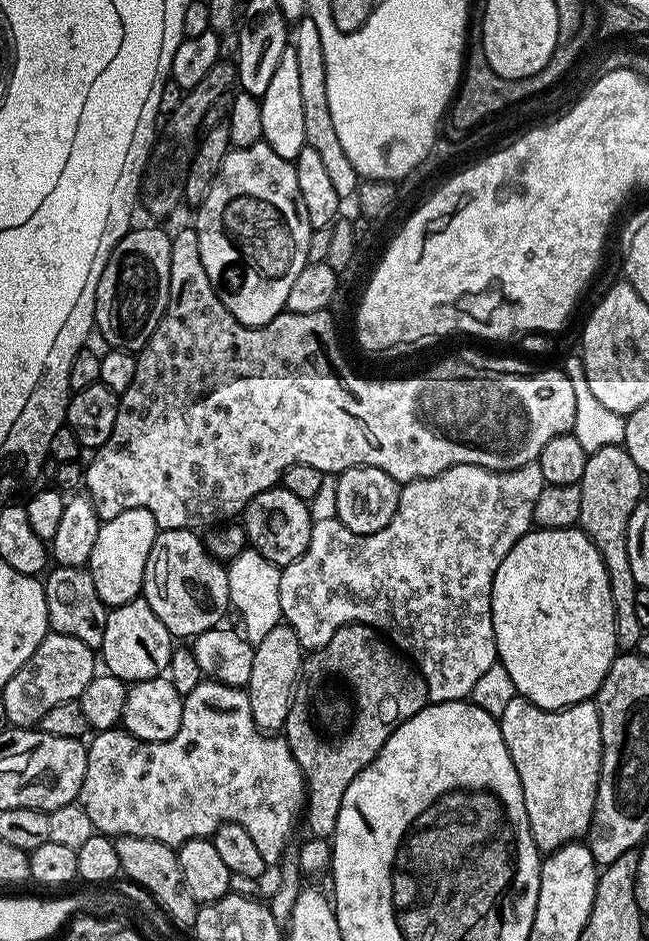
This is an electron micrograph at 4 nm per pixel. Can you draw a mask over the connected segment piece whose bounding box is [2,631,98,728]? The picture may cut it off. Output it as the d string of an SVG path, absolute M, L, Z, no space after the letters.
M49 631L48 635L42 638L38 650L34 650L34 654L21 666L18 674L14 674L10 682L6 682L2 690L9 725L17 728L39 725L46 710L54 710L54 706L58 706L63 700L79 700L82 690L86 690L97 672L98 660L93 649L78 642L78 638Z

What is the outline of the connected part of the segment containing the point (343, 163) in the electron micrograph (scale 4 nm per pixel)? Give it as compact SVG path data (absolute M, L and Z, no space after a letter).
M301 18L294 24L294 47L298 54L298 79L302 89L302 123L306 130L306 147L320 155L334 190L342 198L355 197L362 178L350 166L346 150L342 150L342 141L334 131L334 118L330 118L330 98L326 98L326 58L322 54L322 38L318 38L318 26L307 18Z

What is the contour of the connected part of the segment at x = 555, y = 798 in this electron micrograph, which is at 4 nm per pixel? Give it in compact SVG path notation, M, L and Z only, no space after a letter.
M526 697L510 698L506 710L499 716L502 742L510 750L514 770L522 782L522 794L526 802L526 818L530 822L530 834L541 853L556 852L562 846L575 844L587 837L596 805L596 787L600 781L600 711L592 700L571 704L569 708L539 708Z

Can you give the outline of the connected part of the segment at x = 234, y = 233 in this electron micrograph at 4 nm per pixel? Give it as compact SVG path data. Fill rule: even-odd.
M263 142L245 148L233 148L226 154L226 158L222 162L222 170L218 170L218 174L210 186L210 194L206 194L206 198L198 206L197 212L200 213L196 216L194 231L198 234L198 250L202 258L202 266L206 266L206 278L210 282L210 286L214 286L216 297L222 302L222 306L226 306L226 310L230 310L232 319L242 322L248 328L260 328L262 325L270 323L278 313L285 311L290 298L290 286L294 286L294 278L298 278L298 274L302 274L302 270L309 264L308 247L314 229L306 214L306 206L302 203L302 190L298 190L298 174L295 163L286 158L278 158L278 154L274 154L274 150L270 150L270 146Z

